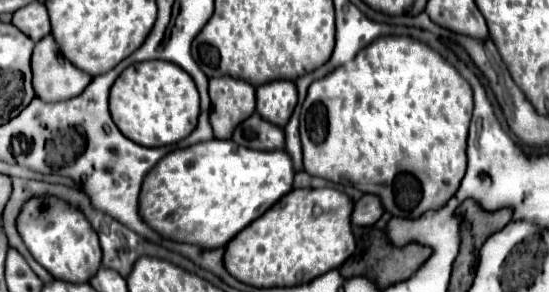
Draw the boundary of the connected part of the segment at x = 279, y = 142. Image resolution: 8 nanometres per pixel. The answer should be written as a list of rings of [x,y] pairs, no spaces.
[[[253,114],[251,118],[243,120],[233,136],[233,142],[247,146],[247,148],[255,148],[255,150],[281,150],[285,148],[285,134],[279,126],[263,120],[259,114]]]

